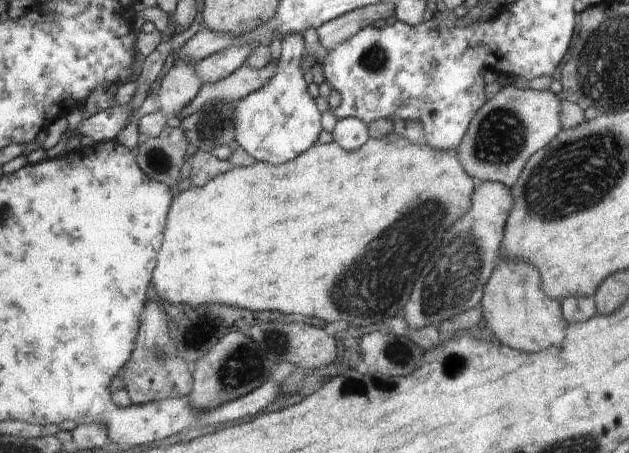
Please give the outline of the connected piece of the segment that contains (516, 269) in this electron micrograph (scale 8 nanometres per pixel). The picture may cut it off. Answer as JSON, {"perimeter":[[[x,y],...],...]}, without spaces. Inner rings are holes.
{"perimeter":[[[501,259],[485,285],[479,307],[487,320],[488,334],[519,351],[546,351],[565,339],[567,325],[559,300],[548,297],[539,287],[539,271],[519,260]]]}

